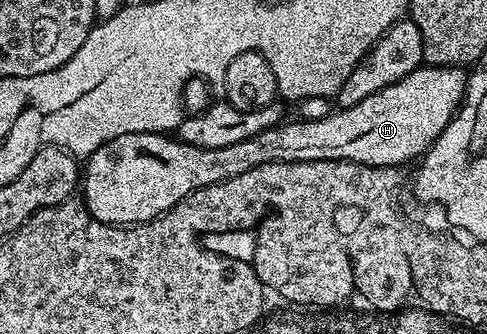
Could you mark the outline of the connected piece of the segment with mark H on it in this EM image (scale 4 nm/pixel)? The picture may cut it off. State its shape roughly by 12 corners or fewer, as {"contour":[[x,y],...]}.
{"contour":[[420,66],[358,105],[235,146],[123,134],[84,161],[99,222],[146,224],[264,164],[424,156],[465,68]]}

